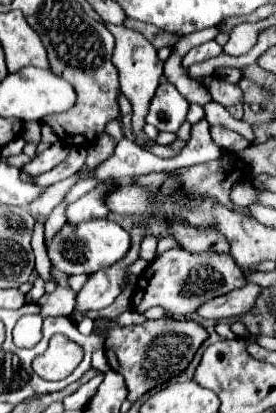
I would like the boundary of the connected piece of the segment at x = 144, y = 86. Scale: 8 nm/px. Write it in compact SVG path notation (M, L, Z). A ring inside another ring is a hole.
M105 23L105 27L113 33L115 37L115 51L113 51L113 65L119 69L119 81L121 81L121 91L129 99L133 107L133 119L131 119L131 131L135 135L135 143L141 147L155 145L153 139L149 139L143 131L145 127L145 115L149 113L149 103L159 87L159 75L163 73L163 63L157 59L155 47L137 31L127 29L125 25L111 25Z

